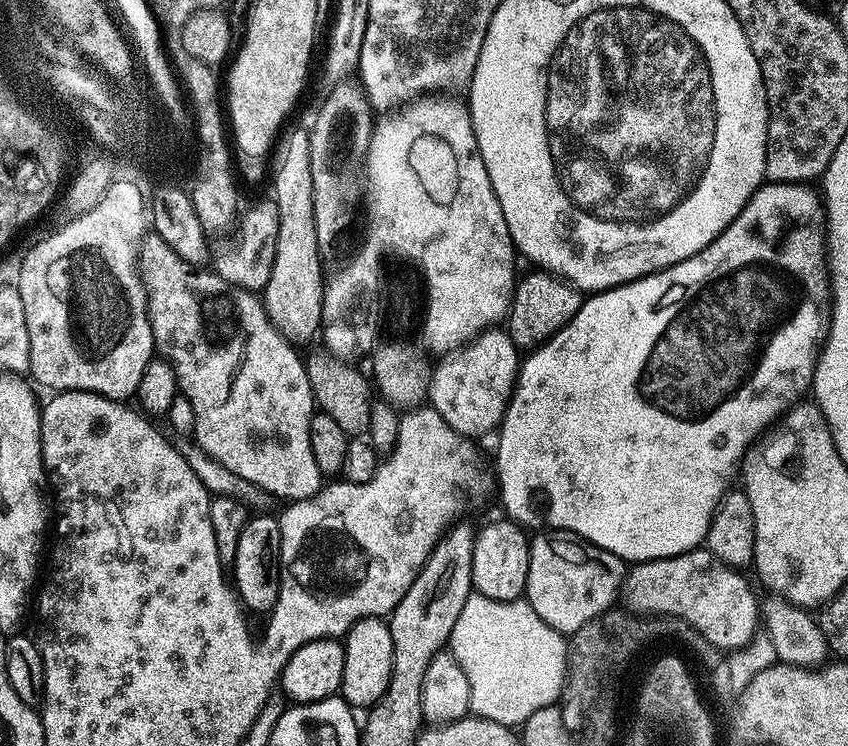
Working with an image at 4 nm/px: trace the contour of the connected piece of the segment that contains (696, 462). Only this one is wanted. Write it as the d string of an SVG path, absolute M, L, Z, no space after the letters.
M804 182L765 183L752 195L742 214L710 246L641 280L589 295L561 332L555 332L545 344L523 357L516 389L498 429L500 441L494 456L494 476L498 481L498 496L504 499L508 511L505 513L512 514L516 508L516 488L520 492L537 492L544 503L544 516L553 529L575 534L589 545L613 552L620 562L670 558L699 548L707 541L710 522L733 487L732 479L735 476L737 479L746 453L780 415L781 419L799 401L796 399L803 392L811 389L818 349L828 334L832 281L826 255L826 212L821 207L821 193L810 187Z

